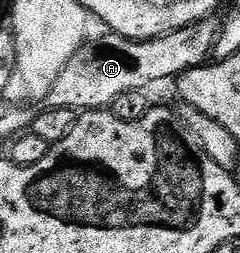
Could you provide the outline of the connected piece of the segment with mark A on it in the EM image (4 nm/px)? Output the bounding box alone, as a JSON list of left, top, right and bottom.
[46,17,221,112]

